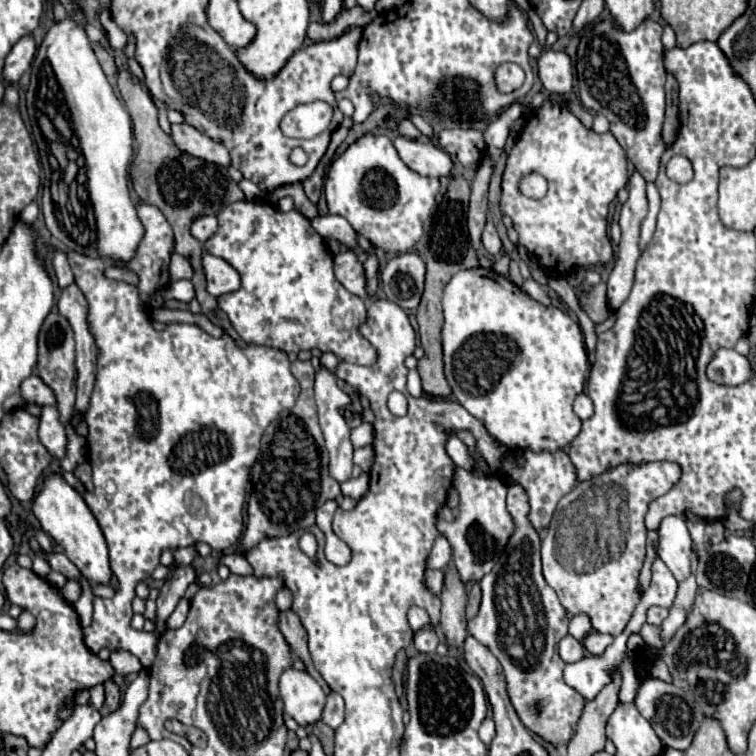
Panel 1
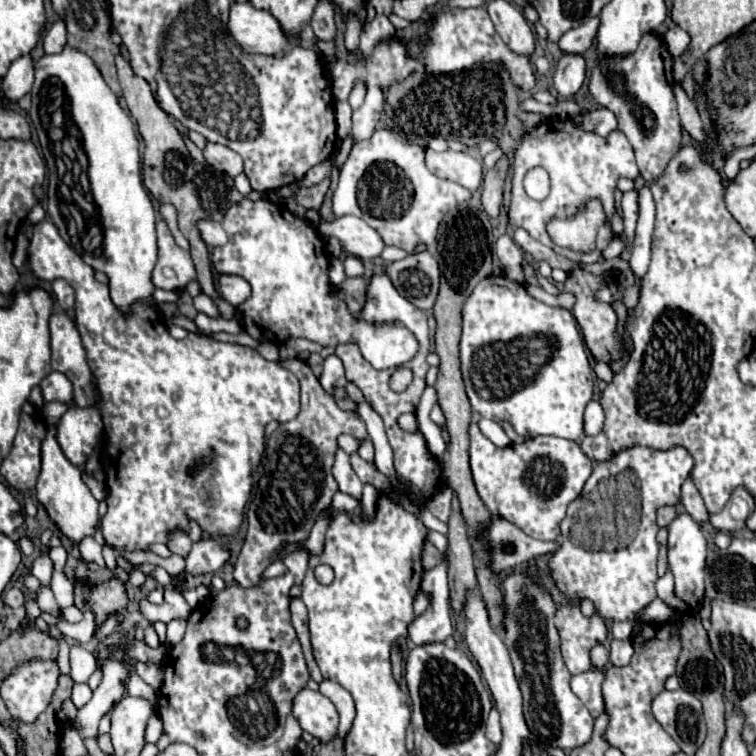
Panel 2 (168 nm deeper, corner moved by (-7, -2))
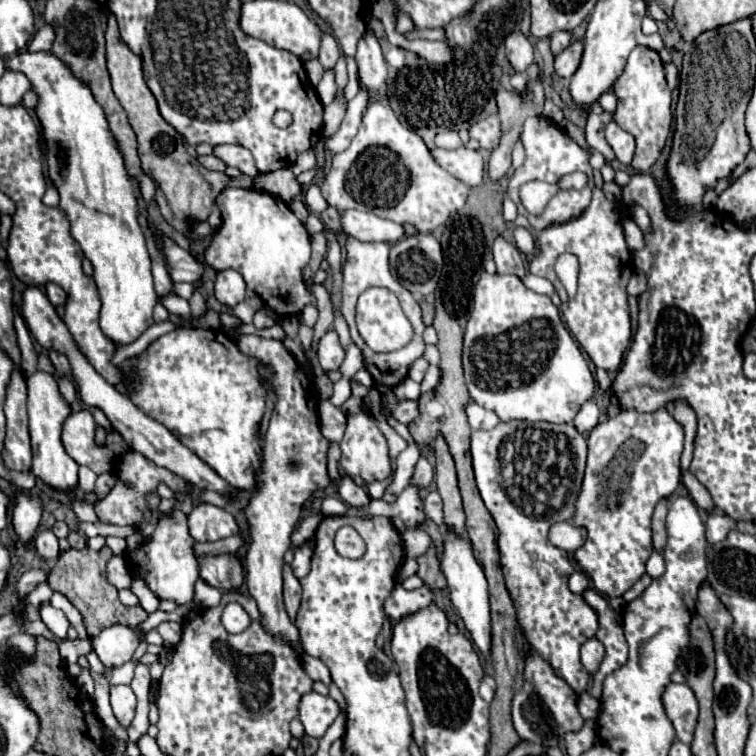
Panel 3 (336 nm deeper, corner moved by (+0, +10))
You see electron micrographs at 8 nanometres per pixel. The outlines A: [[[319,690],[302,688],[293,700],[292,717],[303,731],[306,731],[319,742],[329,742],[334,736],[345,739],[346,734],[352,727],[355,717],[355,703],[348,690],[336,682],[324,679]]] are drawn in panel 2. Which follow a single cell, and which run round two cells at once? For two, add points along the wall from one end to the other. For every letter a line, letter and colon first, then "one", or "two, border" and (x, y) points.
A: two, border (318, 690), (331, 701), (337, 712), (337, 734)

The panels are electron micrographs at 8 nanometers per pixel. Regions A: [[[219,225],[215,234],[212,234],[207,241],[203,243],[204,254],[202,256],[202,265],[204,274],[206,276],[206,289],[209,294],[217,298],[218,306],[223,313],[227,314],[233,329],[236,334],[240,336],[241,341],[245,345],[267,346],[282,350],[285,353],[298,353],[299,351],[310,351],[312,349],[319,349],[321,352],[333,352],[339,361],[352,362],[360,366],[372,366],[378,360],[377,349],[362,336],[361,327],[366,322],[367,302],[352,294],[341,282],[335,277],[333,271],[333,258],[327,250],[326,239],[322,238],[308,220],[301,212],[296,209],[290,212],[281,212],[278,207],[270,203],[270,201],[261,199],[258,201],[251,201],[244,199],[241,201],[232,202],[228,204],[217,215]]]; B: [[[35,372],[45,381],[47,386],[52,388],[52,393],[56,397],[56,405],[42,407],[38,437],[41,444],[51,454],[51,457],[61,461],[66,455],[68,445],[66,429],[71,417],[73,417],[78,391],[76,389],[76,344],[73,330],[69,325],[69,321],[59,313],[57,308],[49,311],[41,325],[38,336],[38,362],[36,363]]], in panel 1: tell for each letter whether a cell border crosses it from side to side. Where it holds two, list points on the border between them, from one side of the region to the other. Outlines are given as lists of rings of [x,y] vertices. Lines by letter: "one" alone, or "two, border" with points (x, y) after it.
A: two, border (205, 251), (222, 257), (239, 274), (240, 286), (235, 291), (224, 293), (217, 298)
B: two, border (56, 405), (55, 408), (58, 411), (59, 418), (67, 424)

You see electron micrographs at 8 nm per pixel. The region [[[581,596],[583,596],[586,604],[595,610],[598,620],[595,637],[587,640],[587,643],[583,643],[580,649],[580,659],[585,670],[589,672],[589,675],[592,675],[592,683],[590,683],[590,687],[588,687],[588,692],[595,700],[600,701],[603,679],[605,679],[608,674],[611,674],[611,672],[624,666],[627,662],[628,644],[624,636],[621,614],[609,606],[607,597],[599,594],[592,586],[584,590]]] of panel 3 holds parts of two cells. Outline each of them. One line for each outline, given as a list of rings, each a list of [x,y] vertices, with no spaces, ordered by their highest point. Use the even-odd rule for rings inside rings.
[[[592,586],[584,590],[581,596],[586,604],[595,610],[598,628],[594,638],[605,648],[605,657],[599,670],[592,675],[592,683],[588,687],[589,694],[600,701],[603,679],[627,662],[628,644],[624,636],[621,614],[609,606],[607,597],[599,594]]]
[[[591,638],[583,643],[580,649],[580,659],[589,675],[595,675],[605,657],[605,648],[599,640]]]

